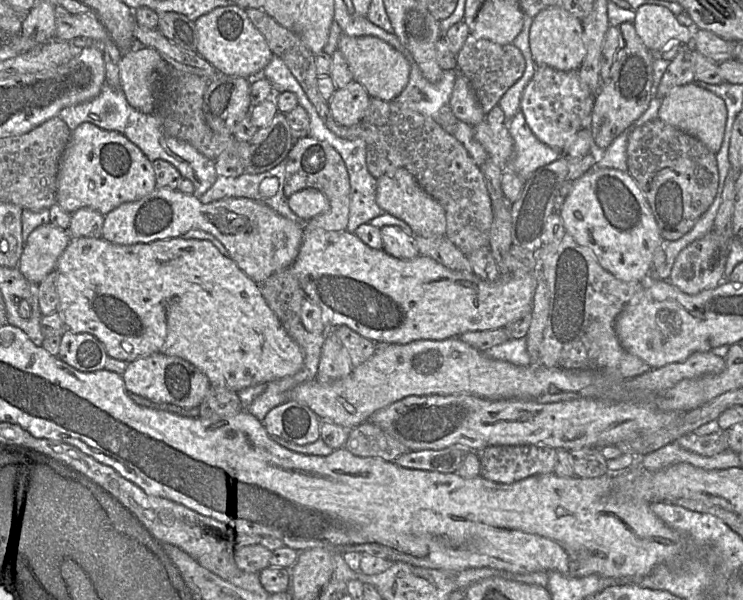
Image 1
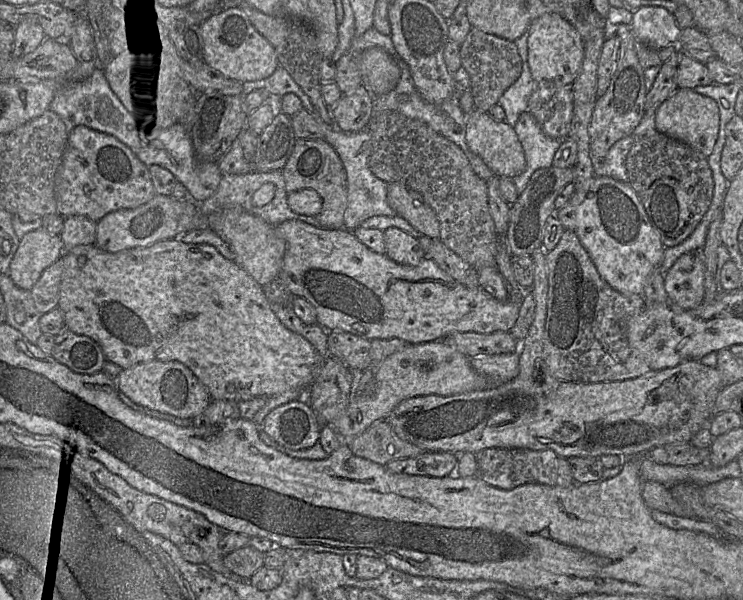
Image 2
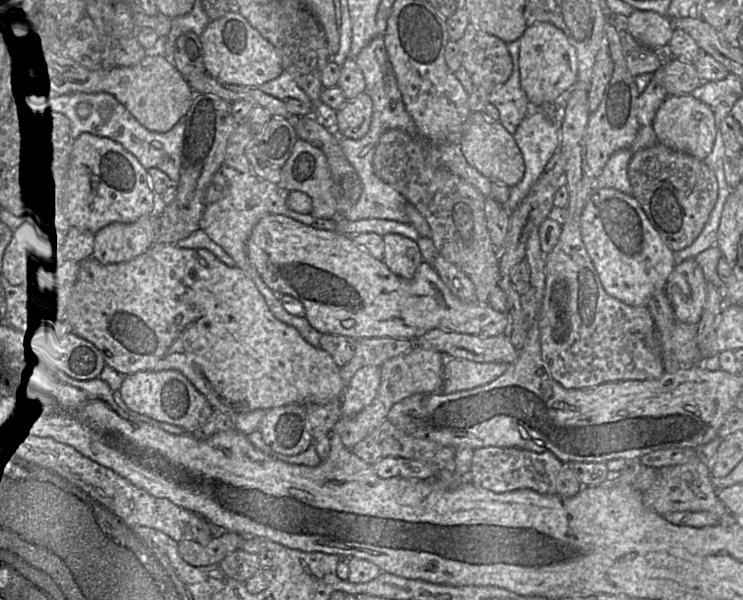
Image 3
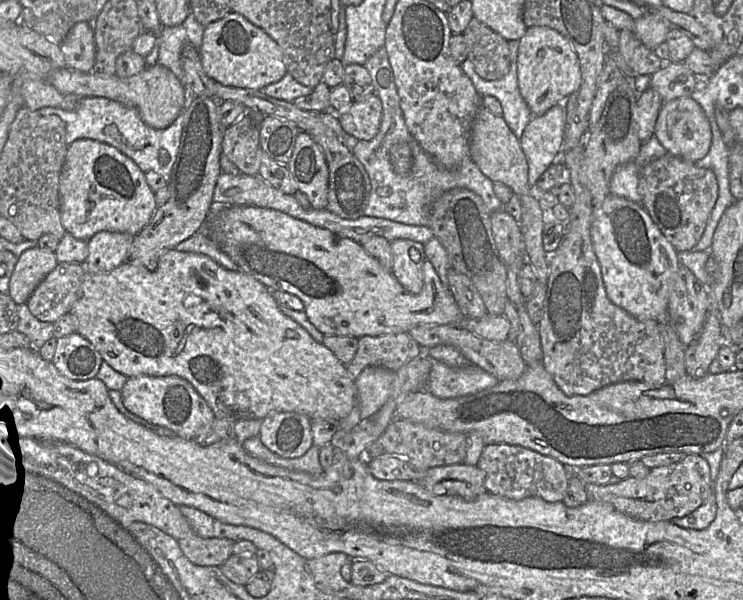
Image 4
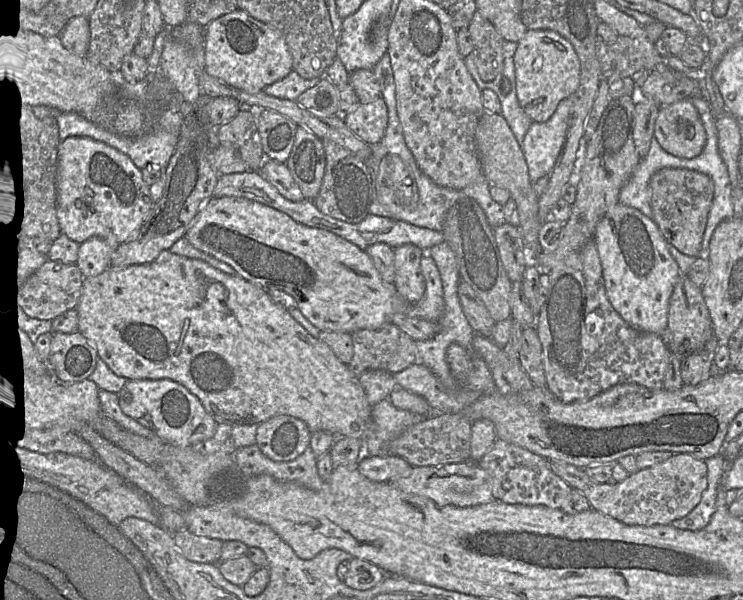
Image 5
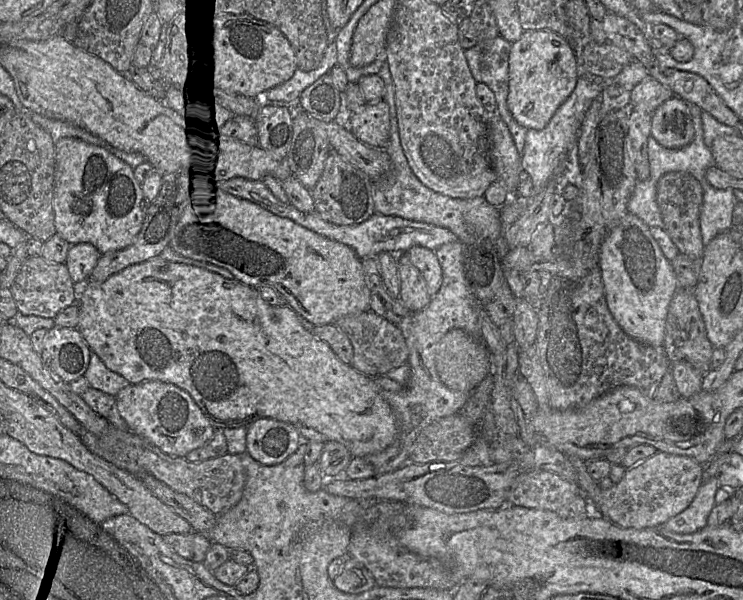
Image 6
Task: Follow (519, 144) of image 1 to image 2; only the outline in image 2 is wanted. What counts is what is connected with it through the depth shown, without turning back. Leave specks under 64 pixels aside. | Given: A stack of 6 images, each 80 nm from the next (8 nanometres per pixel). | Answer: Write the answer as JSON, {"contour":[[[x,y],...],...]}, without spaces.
{"contour":[[[527,111],[519,116],[513,129],[526,159],[524,171],[513,178],[517,194],[520,195],[536,170],[552,166],[554,155],[562,140],[545,135],[534,116]]]}

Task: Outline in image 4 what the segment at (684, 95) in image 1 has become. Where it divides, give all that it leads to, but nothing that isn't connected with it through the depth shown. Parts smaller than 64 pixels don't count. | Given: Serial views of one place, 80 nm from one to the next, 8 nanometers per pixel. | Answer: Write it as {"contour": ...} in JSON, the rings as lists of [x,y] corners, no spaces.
{"contour":[[[691,96],[664,102],[656,119],[654,135],[668,154],[693,163],[707,155],[712,141],[709,120]]]}

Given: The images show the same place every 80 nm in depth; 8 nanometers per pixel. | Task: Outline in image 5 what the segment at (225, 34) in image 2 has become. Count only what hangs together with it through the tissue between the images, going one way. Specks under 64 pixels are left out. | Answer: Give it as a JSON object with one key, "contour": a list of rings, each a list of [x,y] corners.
{"contour":[[[242,10],[220,16],[205,27],[205,72],[235,89],[257,93],[292,70],[292,56],[281,32]]]}

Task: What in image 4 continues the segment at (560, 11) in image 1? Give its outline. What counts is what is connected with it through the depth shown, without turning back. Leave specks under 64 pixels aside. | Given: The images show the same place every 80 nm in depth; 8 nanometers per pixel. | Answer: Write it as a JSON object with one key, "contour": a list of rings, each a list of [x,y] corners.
{"contour":[[[545,26],[527,28],[519,40],[517,77],[521,96],[534,116],[562,104],[580,84],[579,59],[570,42],[556,30]]]}

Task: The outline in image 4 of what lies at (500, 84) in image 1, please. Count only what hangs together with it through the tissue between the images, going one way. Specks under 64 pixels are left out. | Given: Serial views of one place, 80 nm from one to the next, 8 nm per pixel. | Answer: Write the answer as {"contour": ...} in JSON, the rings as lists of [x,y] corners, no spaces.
{"contour":[[[473,17],[462,33],[468,46],[467,58],[486,81],[499,80],[510,69],[508,41]]]}

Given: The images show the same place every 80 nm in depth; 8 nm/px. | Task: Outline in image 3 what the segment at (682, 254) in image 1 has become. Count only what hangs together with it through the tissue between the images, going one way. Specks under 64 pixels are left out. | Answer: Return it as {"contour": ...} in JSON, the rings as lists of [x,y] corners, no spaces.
{"contour":[[[694,258],[675,265],[665,286],[676,320],[697,324],[706,301],[707,284]]]}

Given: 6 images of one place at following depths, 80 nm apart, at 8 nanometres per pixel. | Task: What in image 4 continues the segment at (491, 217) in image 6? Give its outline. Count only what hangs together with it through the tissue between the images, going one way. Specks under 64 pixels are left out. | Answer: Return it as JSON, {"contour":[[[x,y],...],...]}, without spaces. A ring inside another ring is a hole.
{"contour":[[[385,45],[365,62],[364,67],[371,76],[374,94],[382,103],[382,120],[376,136],[370,141],[351,140],[350,143],[351,151],[363,164],[371,182],[371,193],[364,216],[385,218],[406,225],[429,227],[429,210],[432,203],[444,192],[454,188],[467,189],[480,196],[489,213],[503,209],[504,205],[493,191],[494,183],[480,171],[470,157],[464,158],[458,167],[445,170],[421,148],[410,134],[400,107],[400,98]],[[399,142],[409,145],[413,157],[412,168],[407,176],[396,174],[390,160],[390,149]]]}

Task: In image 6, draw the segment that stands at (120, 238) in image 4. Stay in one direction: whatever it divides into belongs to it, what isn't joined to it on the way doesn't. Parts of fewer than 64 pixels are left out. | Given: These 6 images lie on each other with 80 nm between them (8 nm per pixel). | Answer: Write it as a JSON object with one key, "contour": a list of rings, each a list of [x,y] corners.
{"contour":[[[79,243],[71,246],[65,265],[75,284],[81,286],[89,280],[101,255],[98,249],[90,243]]]}

